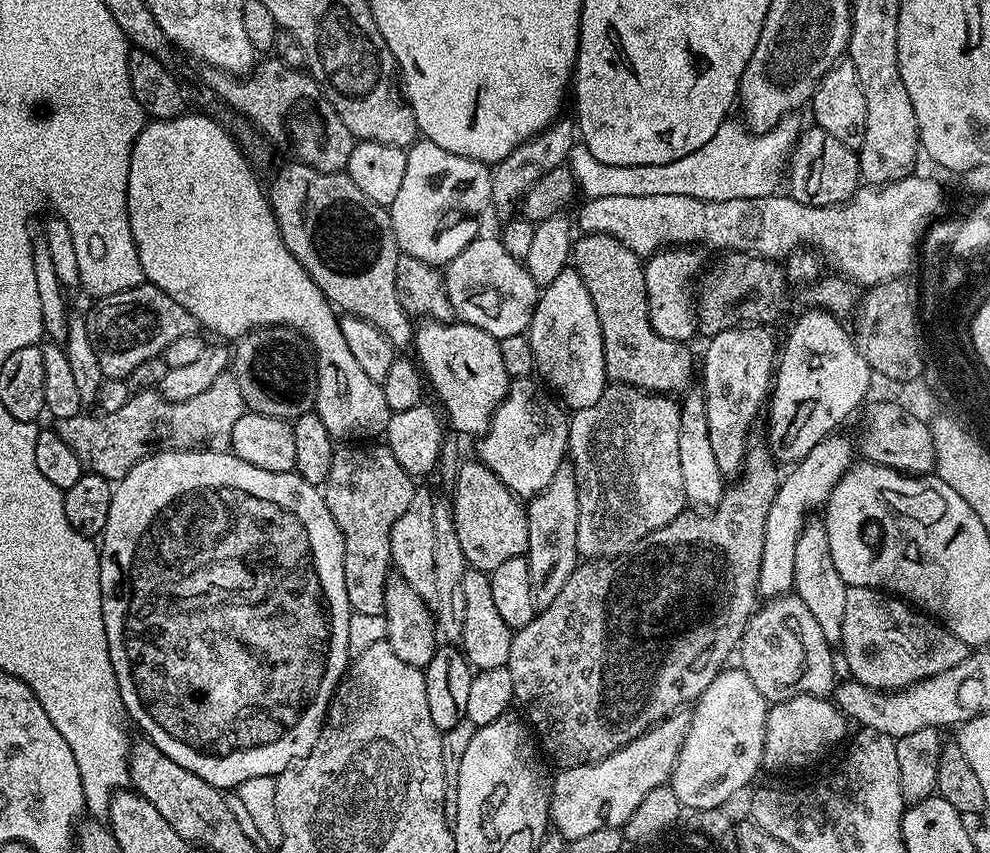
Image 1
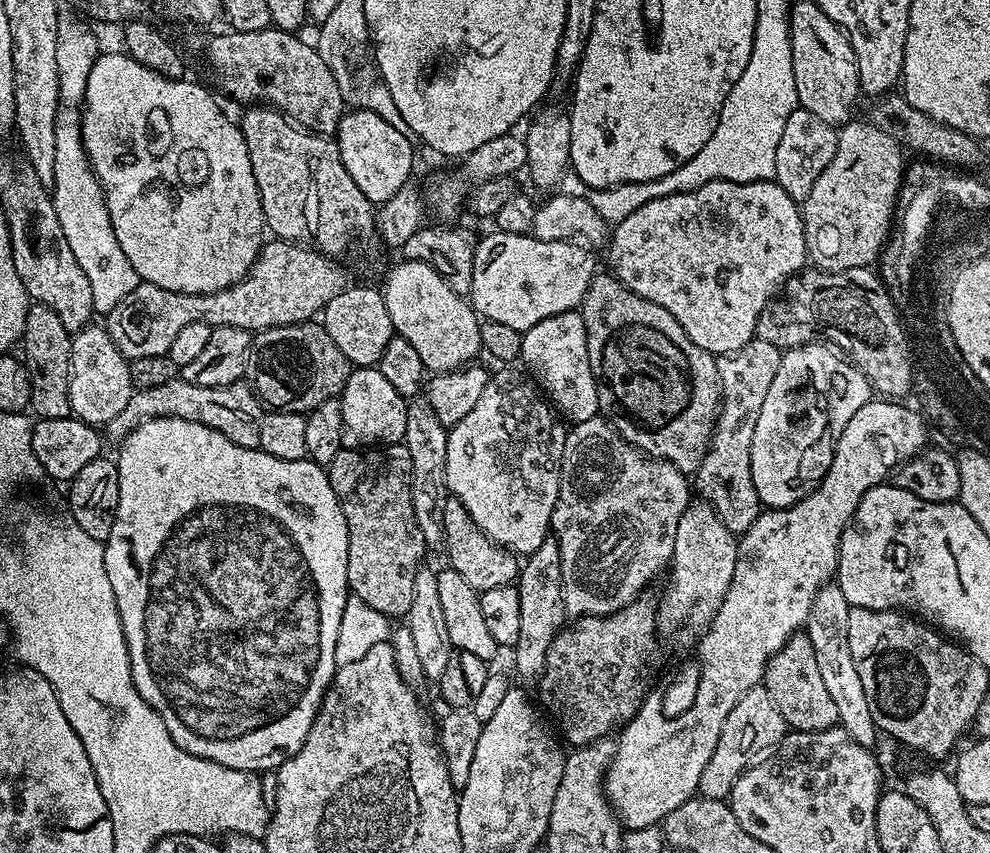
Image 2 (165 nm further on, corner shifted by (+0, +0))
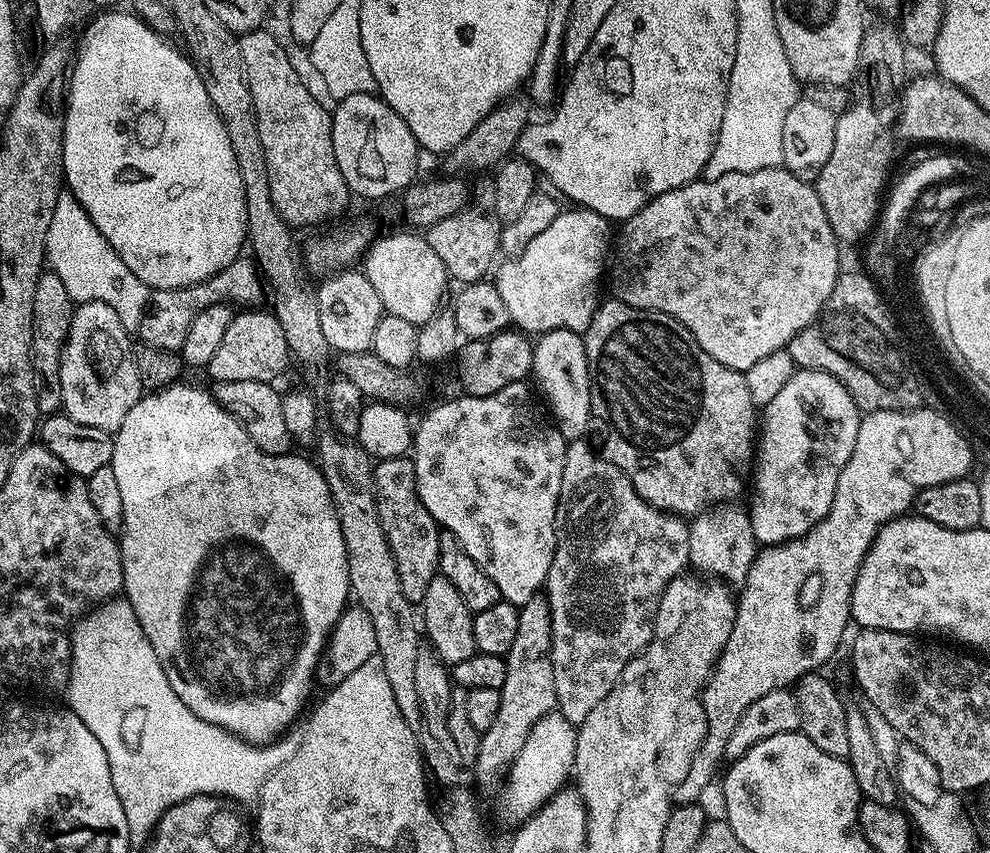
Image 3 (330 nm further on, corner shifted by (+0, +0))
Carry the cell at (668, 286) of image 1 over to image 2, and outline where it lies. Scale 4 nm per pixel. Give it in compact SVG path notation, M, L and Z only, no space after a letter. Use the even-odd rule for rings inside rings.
M711 180L701 188L670 194L666 198L656 198L646 202L646 206L638 206L638 210L634 210L634 214L622 218L622 222L611 229L610 243L607 248L608 260L612 263L611 275L617 276L627 288L634 290L634 294L662 306L662 310L666 310L670 314L674 314L678 326L682 326L682 330L686 330L690 342L702 346L702 350L713 354L736 352L751 342L756 336L758 318L764 307L768 305L768 301L783 289L784 285L788 283L788 279L798 272L805 271L806 265L809 263L801 205L792 200L790 194L786 194L786 190L782 190L782 186L775 180L759 180L745 184L729 180Z

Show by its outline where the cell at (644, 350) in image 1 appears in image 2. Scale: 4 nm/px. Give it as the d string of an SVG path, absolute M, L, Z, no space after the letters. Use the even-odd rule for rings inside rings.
M611 274L600 275L593 275L590 286L584 295L584 301L580 303L578 309L586 326L586 346L590 354L590 370L596 379L596 393L598 394L598 402L600 403L600 412L607 417L612 427L616 429L616 433L623 440L639 448L644 455L670 462L676 469L685 474L695 473L702 462L702 458L708 452L708 447L712 441L712 432L716 429L716 415L720 412L721 394L718 366L716 365L717 357L711 352L702 350L702 346L690 342L686 330L682 330L682 326L678 326L674 314L670 314L666 310L662 310L662 306L658 306L654 302L650 302L646 298L634 294L634 290L627 288L617 276Z

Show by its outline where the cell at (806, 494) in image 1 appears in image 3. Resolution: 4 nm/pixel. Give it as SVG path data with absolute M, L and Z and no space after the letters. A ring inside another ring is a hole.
M935 407L913 408L911 412L870 412L867 413L860 421L860 429L858 430L858 438L854 442L854 454L850 458L850 462L846 462L846 466L842 470L842 474L838 474L838 486L834 494L834 502L832 508L825 514L824 519L806 533L799 540L790 540L783 544L773 546L764 546L759 549L756 562L752 565L750 574L744 579L742 587L738 592L736 600L736 617L734 618L734 630L730 630L730 638L726 642L724 652L720 659L717 660L715 668L712 670L708 683L704 686L702 699L704 701L704 713L706 714L706 722L708 723L708 733L702 742L702 746L698 750L698 754L691 764L690 774L677 785L675 791L675 799L679 803L693 803L709 784L720 760L725 759L724 751L726 750L726 742L730 742L730 734L734 734L734 726L738 726L738 718L742 718L742 714L754 702L758 702L758 698L762 698L762 694L770 694L779 688L788 688L795 685L800 677L815 673L836 651L840 648L840 639L844 636L848 624L852 620L852 591L854 590L854 582L858 578L858 572L862 566L862 562L866 558L868 552L872 548L872 544L876 540L876 534L880 530L881 524L888 524L909 511L916 503L916 496L930 486L938 486L946 482L954 482L955 480L963 480L969 475L968 472L974 463L973 447L969 437L953 421L947 420L943 416L943 411L937 410Z

